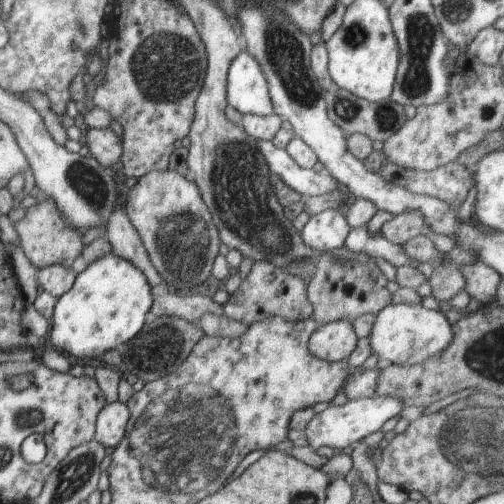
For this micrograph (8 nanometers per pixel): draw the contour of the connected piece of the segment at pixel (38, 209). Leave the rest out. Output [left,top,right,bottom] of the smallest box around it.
[16,198,84,269]

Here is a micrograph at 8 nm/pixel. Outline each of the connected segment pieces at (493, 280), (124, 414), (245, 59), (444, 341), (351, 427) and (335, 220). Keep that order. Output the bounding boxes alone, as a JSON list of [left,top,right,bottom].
[[462,261,502,305],[94,402,131,448],[227,52,274,115],[368,303,454,366],[305,396,404,450],[300,208,350,253]]

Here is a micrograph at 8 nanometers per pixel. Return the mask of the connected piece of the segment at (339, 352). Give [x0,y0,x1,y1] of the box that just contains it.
[308,319,357,362]

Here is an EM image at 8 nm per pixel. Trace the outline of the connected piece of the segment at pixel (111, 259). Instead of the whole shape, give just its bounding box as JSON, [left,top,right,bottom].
[50,252,153,358]

